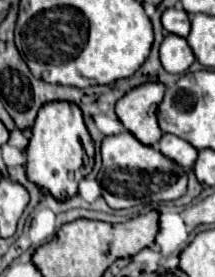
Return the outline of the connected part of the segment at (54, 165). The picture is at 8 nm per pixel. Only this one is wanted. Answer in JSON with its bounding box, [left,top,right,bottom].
[25,100,95,200]

